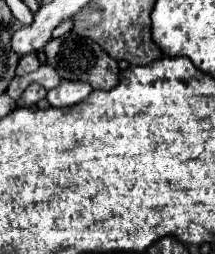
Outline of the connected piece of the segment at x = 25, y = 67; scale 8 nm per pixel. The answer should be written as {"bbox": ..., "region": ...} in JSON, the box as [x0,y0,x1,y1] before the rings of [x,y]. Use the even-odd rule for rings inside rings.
{"bbox":[16,52,40,76],"region":[[[34,52],[34,54],[28,54],[28,56],[24,56],[20,60],[20,64],[16,68],[16,74],[24,76],[24,74],[30,74],[30,72],[34,72],[38,68],[40,68],[40,60],[38,60],[38,52]]]}

